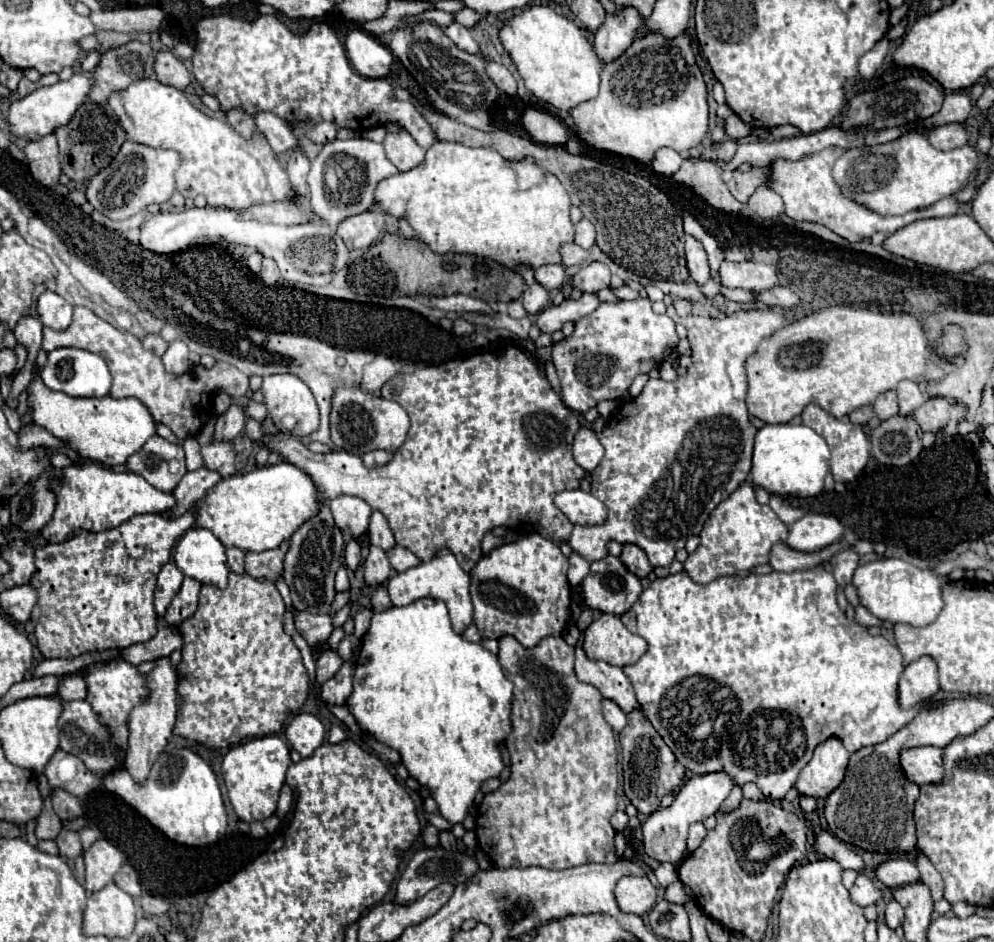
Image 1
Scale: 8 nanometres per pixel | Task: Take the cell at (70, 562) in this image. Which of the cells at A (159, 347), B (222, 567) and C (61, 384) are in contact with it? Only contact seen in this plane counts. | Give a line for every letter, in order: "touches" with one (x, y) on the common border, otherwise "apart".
A: apart
B: touches (178, 541)
C: apart

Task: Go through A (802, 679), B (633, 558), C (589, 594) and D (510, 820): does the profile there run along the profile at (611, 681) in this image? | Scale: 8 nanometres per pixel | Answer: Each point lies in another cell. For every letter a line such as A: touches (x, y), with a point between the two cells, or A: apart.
A: touches (632, 686)
B: apart
C: apart
D: touches (584, 681)

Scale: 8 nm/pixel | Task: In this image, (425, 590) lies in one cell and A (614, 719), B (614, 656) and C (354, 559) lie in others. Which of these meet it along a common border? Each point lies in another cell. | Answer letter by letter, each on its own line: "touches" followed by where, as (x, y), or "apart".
A: apart
B: apart
C: apart

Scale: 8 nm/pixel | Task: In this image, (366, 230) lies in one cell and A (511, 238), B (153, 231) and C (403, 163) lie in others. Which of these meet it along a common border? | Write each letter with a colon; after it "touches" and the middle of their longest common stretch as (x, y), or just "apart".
A: touches (381, 211)
B: touches (343, 242)
C: apart

